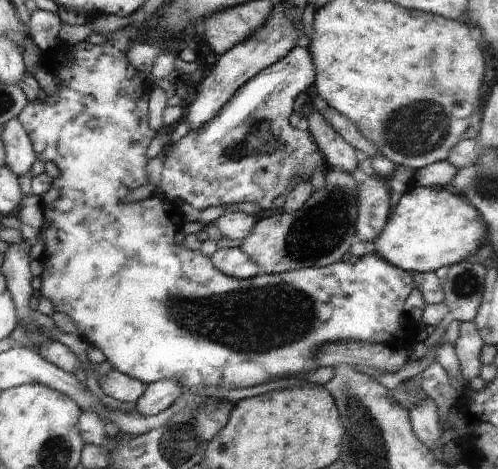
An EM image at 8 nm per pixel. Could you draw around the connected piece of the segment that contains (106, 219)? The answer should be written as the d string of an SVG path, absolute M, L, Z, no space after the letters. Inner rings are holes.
M125 26L119 30L115 30L114 32L109 32L105 34L106 40L102 44L92 44L89 42L80 42L78 44L74 44L74 46L62 43L60 46L45 48L42 50L42 57L41 64L45 67L45 70L49 71L52 75L56 76L56 78L60 78L61 80L61 89L52 96L46 96L45 100L39 100L38 98L34 101L27 101L26 106L22 109L22 112L17 116L17 119L20 121L20 124L24 127L24 130L29 134L30 142L32 143L32 148L34 148L34 152L36 158L38 160L42 160L42 162L54 162L56 166L60 169L60 176L58 178L54 178L52 180L51 186L40 196L42 214L44 215L44 219L42 221L42 225L38 226L38 239L40 239L44 243L44 251L42 257L39 259L37 263L37 276L38 276L38 284L37 284L37 295L39 297L48 298L53 303L54 312L61 312L65 313L67 316L70 316L70 320L74 322L76 328L78 328L81 338L84 341L87 341L90 345L96 346L96 348L100 348L106 356L106 361L108 361L111 366L116 369L118 372L124 373L125 375L130 376L130 378L138 379L140 382L143 382L146 386L151 385L152 383L158 380L176 380L176 382L180 382L182 386L184 386L184 391L186 392L189 388L198 388L198 386L221 386L226 390L235 389L235 388L248 388L249 386L256 386L257 384L268 383L272 380L280 379L281 377L294 377L295 373L302 373L307 372L310 370L315 370L317 367L320 367L320 363L316 362L316 354L320 352L320 346L328 343L334 342L382 342L382 343L390 343L390 340L393 337L398 337L403 334L410 334L413 332L412 328L412 319L408 317L404 311L404 302L408 296L410 296L410 292L414 290L415 284L413 281L413 273L408 272L406 270L402 270L402 268L398 266L394 266L388 262L388 260L384 260L384 258L380 257L380 254L376 254L376 252L368 253L358 260L358 262L352 264L349 262L335 262L331 265L325 267L306 267L303 269L293 270L293 271L286 271L282 273L274 273L274 274L260 274L255 276L254 278L240 280L238 278L232 278L232 276L228 276L228 274L224 274L220 272L214 264L212 264L212 260L210 256L206 256L200 250L190 250L183 246L182 244L176 244L174 240L174 226L172 224L173 219L173 211L176 209L176 205L173 201L169 201L163 197L158 195L149 196L143 200L139 200L136 202L129 202L127 203L128 194L132 192L132 190L138 188L138 186L142 186L147 183L147 175L145 174L145 166L148 164L148 156L146 156L146 149L150 146L152 139L157 134L156 131L152 130L148 124L148 100L150 96L150 89L152 86L146 82L145 78L141 78L136 71L136 69L129 64L129 61L126 56L127 49L134 45L136 42L142 41L143 32L137 31L136 28L133 26ZM59 54L63 54L67 59L66 66L58 66L52 62L54 56L58 56Z

